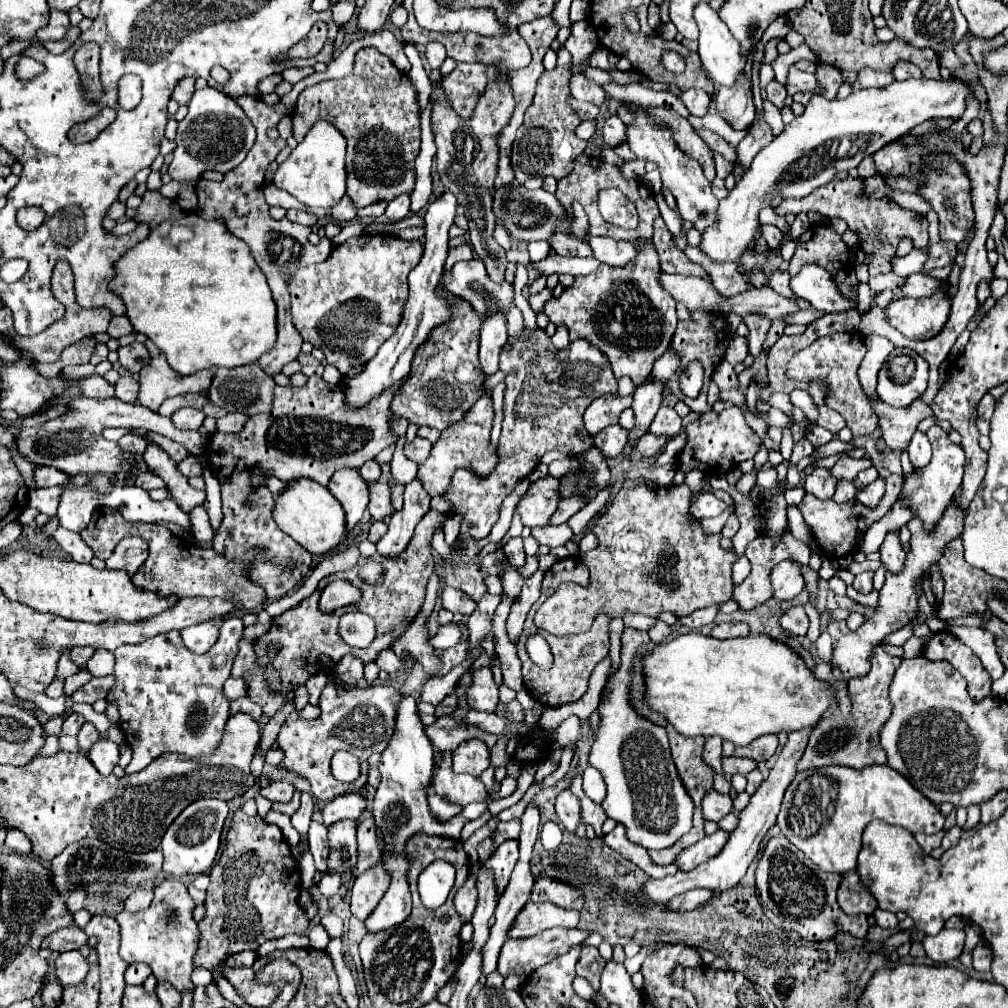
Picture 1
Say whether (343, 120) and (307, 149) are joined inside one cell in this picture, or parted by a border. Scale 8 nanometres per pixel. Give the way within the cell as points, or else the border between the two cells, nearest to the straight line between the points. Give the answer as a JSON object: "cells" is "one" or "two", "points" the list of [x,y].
{"cells":"two","points":[[299,143],[303,141],[311,127],[322,120],[332,123],[343,134],[347,144],[346,194]]}

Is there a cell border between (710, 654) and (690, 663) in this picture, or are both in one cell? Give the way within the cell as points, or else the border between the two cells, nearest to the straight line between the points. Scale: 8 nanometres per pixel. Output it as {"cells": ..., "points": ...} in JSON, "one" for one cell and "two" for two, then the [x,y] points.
{"cells":"one","points":[[700,653]]}

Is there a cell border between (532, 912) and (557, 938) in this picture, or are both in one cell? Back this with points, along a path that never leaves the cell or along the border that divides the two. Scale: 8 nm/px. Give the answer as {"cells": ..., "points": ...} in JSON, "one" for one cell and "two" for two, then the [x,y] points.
{"cells":"two","points":[[508,939],[532,937],[537,933],[555,927],[564,927],[565,929],[578,928]]}

